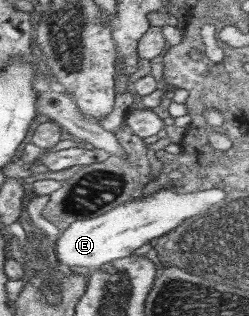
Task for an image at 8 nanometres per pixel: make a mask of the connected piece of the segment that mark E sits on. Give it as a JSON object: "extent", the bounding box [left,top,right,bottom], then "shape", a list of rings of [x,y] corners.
{"extent":[57,190,223,271],"shape":[[[157,190],[151,195],[140,195],[113,210],[105,210],[101,215],[75,221],[62,231],[57,238],[57,262],[64,266],[85,266],[92,271],[108,262],[129,256],[137,248],[147,244],[153,238],[160,239],[167,230],[175,230],[183,222],[183,218],[191,218],[203,214],[203,210],[211,210],[211,206],[223,200],[221,190],[203,190],[179,194],[178,190]]]}

